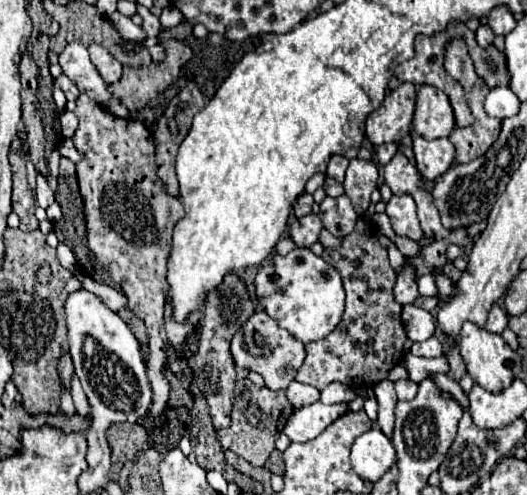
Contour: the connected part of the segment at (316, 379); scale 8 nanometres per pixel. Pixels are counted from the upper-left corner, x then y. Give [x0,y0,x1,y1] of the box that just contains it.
[296,219,406,389]

